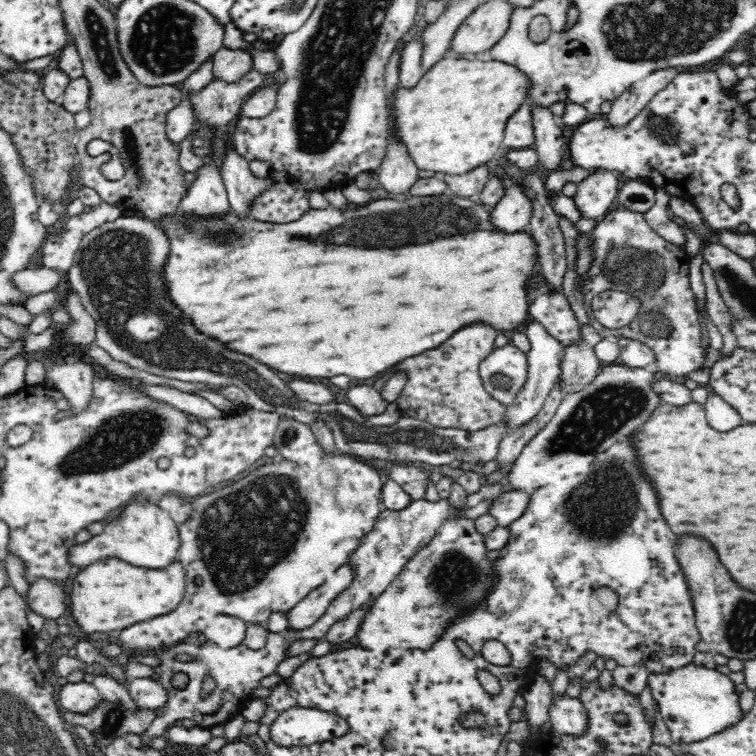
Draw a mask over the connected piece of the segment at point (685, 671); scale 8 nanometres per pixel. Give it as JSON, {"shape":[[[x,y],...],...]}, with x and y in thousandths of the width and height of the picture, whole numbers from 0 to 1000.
{"shape":[[[917,877],[885,890],[860,890],[854,899],[876,955],[886,968],[886,989],[897,991],[897,984],[909,985],[926,981],[938,974],[974,959],[985,944],[976,933],[976,919],[971,902],[963,893],[921,881]]]}

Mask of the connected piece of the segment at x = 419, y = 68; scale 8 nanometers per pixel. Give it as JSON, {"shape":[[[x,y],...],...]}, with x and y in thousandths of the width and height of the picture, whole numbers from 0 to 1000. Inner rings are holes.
{"shape":[[[545,53],[528,66],[526,103],[537,116],[550,114],[550,108],[558,103],[558,98],[562,95],[562,90],[558,87],[561,62],[562,58],[558,53]]]}

